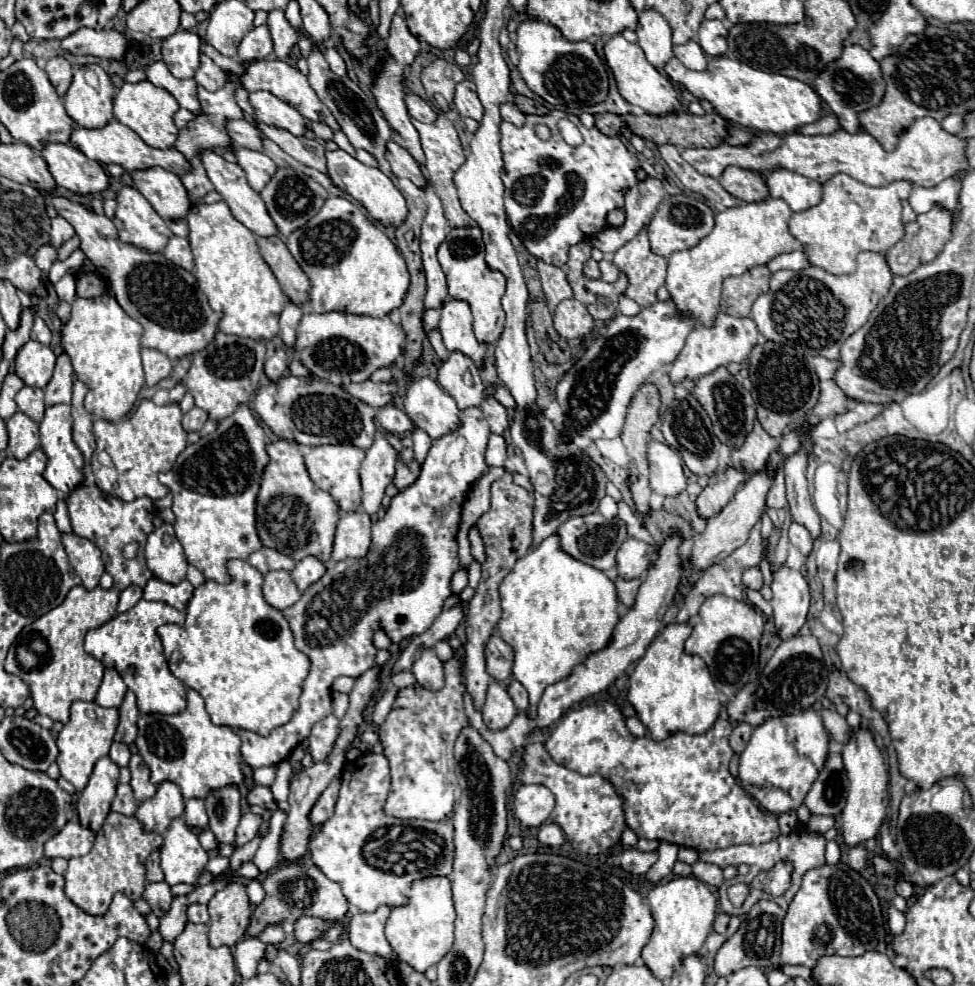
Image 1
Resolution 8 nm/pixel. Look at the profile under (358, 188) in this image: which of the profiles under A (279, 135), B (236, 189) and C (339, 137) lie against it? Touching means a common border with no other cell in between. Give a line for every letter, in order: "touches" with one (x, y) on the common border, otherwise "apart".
A: touches (326, 163)
B: apart
C: touches (346, 152)

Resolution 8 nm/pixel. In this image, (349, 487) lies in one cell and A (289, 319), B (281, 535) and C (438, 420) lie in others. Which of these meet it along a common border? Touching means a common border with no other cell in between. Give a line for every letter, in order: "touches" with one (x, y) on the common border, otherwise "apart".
A: apart
B: touches (313, 482)
C: apart

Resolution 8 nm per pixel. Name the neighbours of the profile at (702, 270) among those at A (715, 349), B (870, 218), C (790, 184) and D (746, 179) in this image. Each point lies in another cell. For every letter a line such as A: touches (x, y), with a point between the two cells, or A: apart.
A: touches (712, 321)
B: touches (792, 234)
C: touches (783, 201)
D: touches (756, 201)

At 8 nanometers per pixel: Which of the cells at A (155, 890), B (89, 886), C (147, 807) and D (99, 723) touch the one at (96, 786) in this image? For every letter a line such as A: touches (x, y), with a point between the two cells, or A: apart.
A: apart
B: touches (103, 823)
C: apart
D: touches (91, 772)

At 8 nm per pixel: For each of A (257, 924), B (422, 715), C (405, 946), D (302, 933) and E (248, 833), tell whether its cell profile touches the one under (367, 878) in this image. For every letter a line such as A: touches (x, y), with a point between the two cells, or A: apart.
A: touches (332, 880)
B: touches (388, 795)
C: touches (411, 886)
D: apart
E: apart

